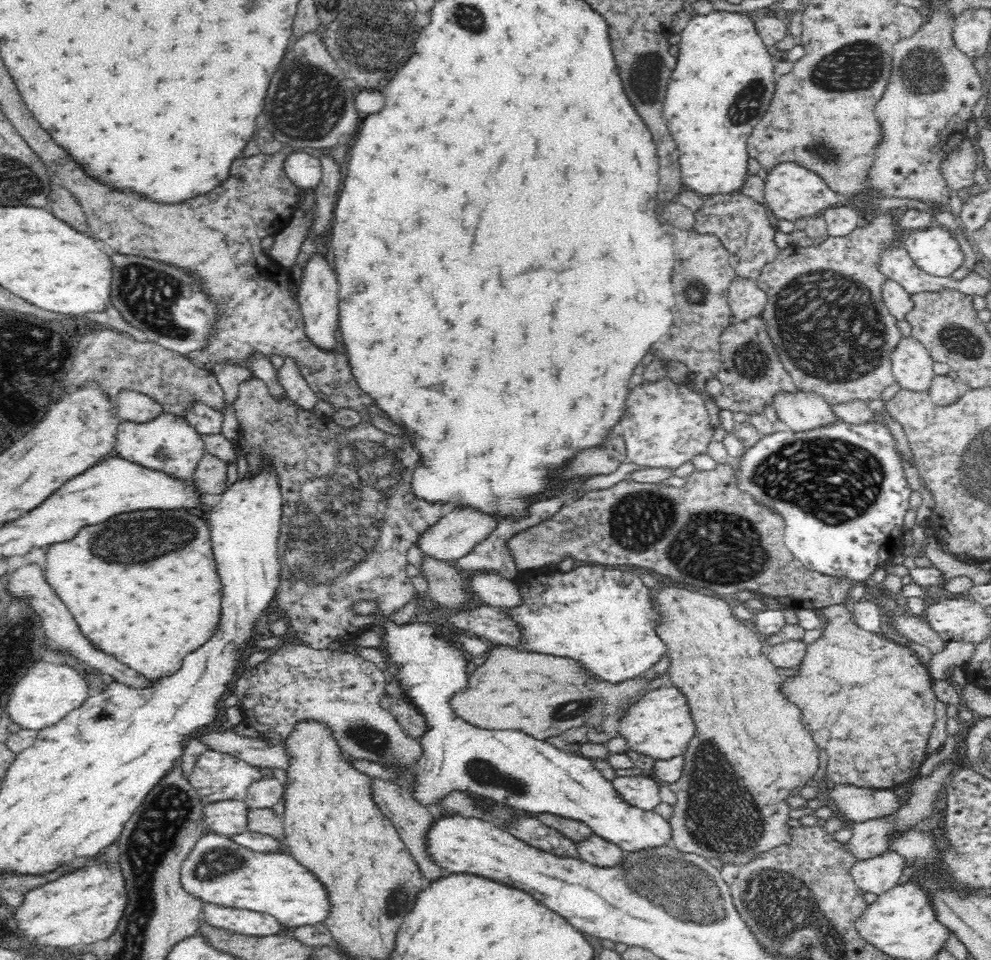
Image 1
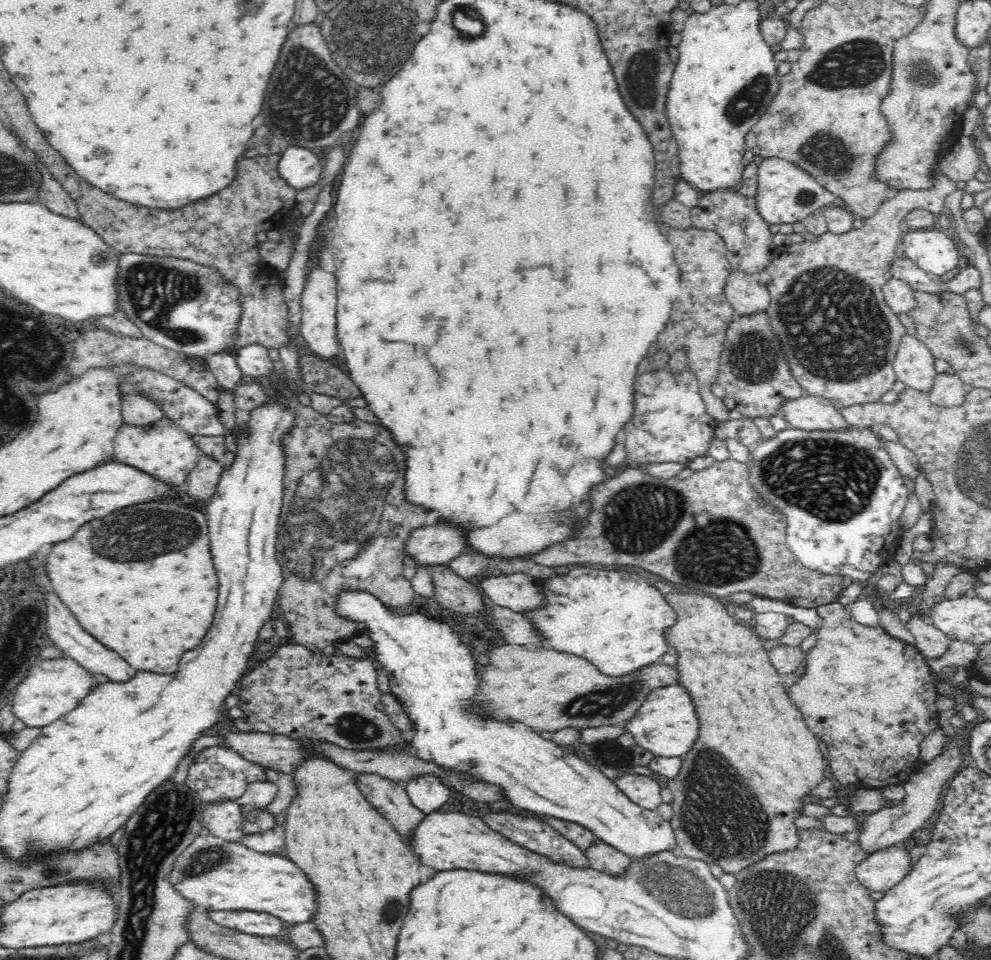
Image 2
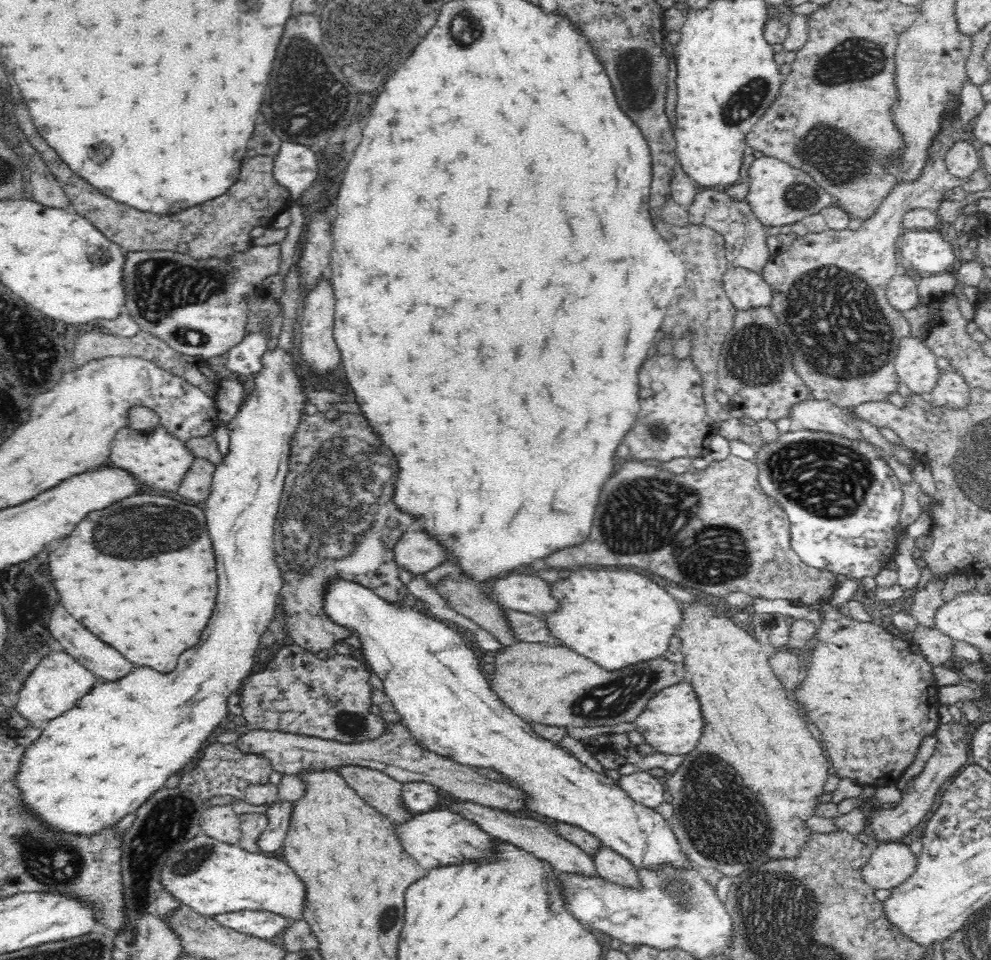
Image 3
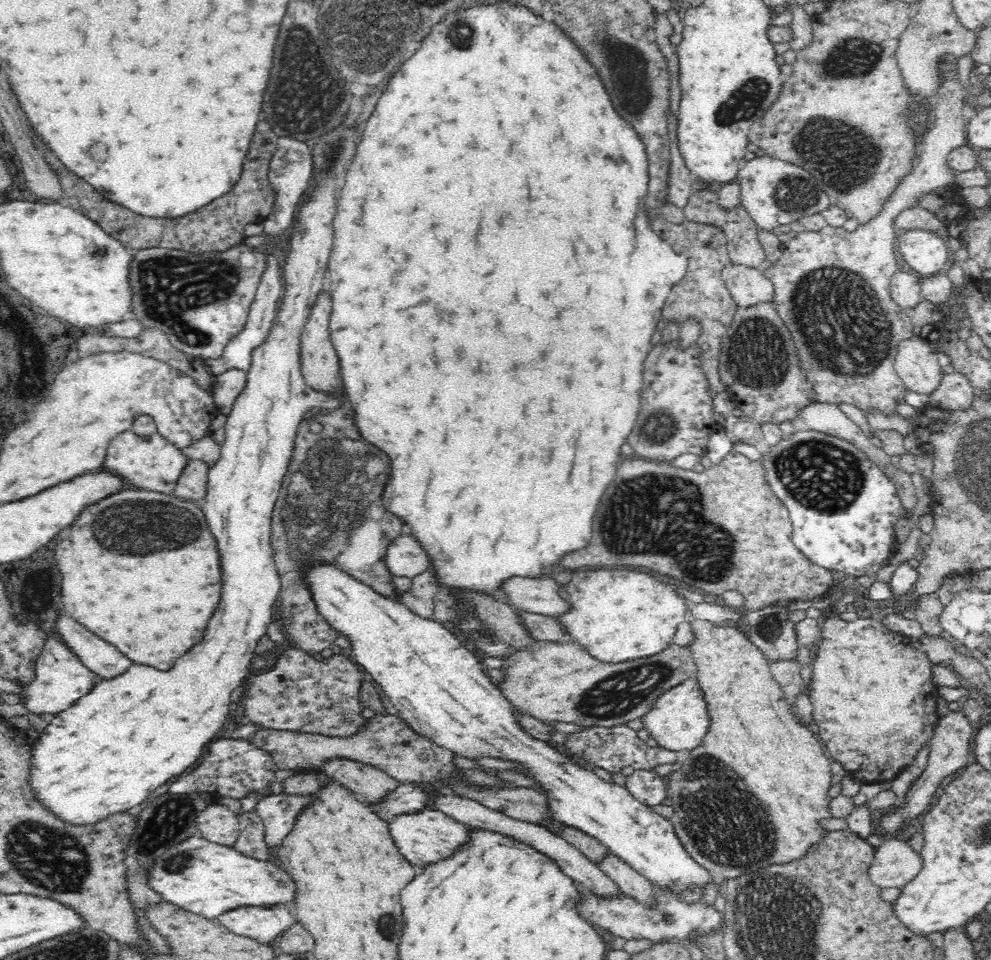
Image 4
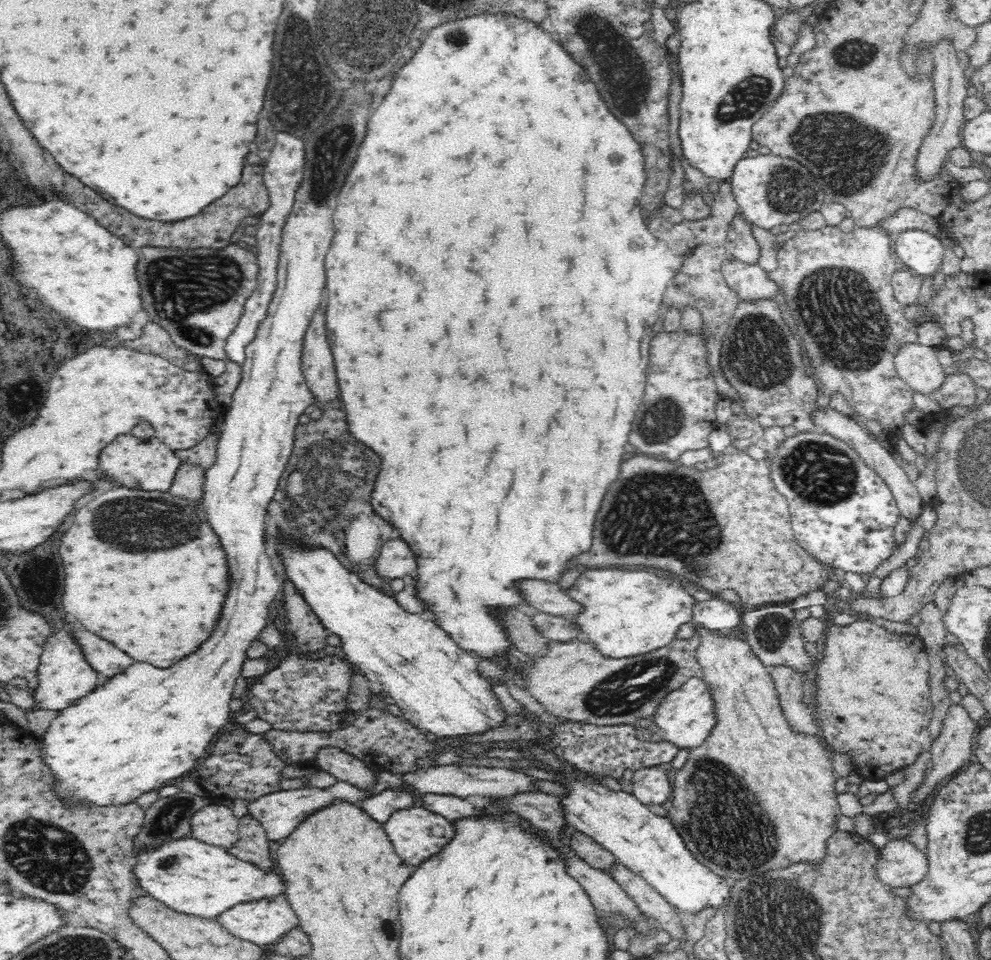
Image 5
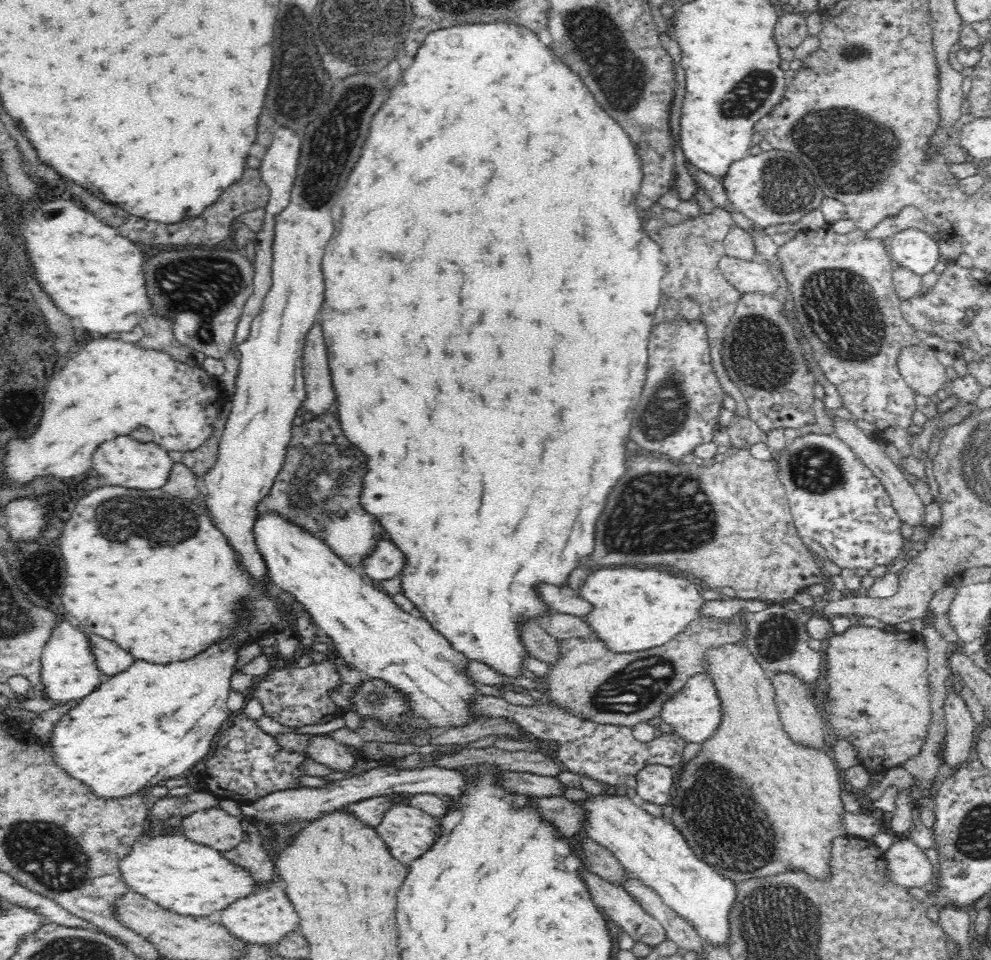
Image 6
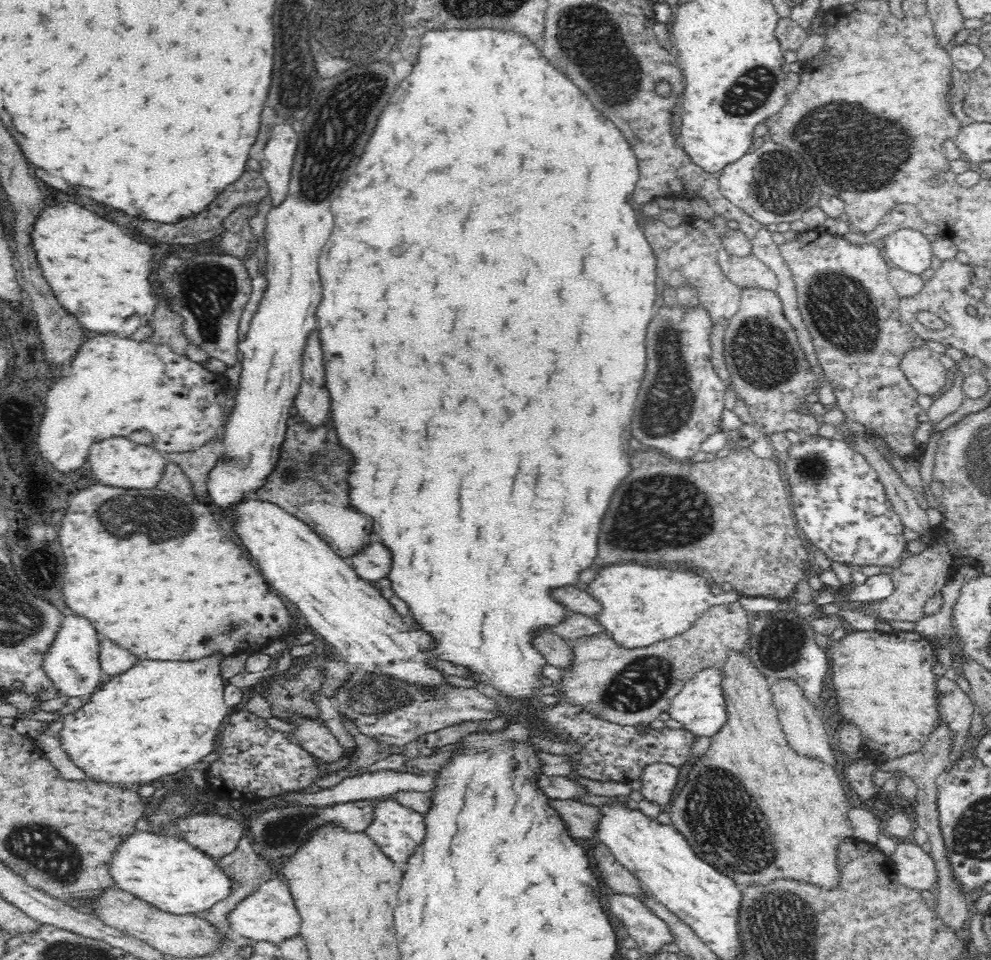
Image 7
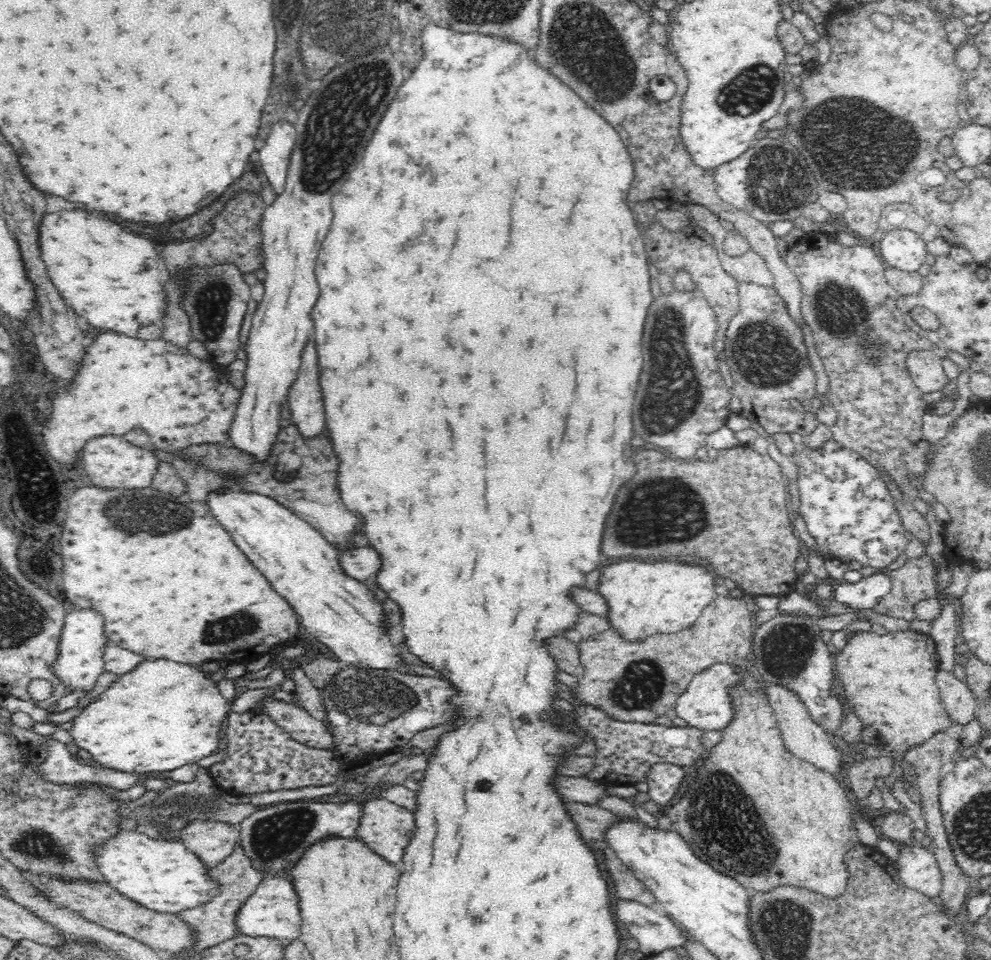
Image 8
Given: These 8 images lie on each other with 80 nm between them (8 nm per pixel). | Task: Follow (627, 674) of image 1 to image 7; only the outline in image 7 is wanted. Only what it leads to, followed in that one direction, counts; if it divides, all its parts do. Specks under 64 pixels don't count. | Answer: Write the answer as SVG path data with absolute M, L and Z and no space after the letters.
M622 564L622 566L608 566L596 574L588 585L587 591L602 603L602 612L596 617L604 625L604 631L622 646L636 648L648 646L662 638L672 638L674 632L682 632L690 628L700 614L710 606L730 604L739 601L741 595L736 589L714 596L710 586L711 580L704 578L696 570L682 570L682 568L654 568L654 566L640 566L640 564Z

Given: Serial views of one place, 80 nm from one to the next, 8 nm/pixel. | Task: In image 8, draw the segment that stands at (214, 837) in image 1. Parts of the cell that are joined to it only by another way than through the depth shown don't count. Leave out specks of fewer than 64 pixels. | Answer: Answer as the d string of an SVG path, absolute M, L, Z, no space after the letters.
M121 830L96 845L91 854L107 886L151 911L175 914L202 904L217 893L215 884L207 878L207 868L179 840L158 840L134 830Z

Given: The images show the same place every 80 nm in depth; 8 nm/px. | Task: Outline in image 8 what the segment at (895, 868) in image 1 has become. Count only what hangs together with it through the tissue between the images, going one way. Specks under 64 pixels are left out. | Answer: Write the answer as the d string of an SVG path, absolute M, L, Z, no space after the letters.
M911 843L900 845L899 853L895 866L902 882L926 896L939 896L942 892L942 869L932 850Z

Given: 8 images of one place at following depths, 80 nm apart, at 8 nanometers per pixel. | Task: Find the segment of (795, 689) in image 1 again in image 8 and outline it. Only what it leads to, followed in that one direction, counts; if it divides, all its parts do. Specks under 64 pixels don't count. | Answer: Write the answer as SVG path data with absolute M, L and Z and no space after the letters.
M910 630L884 635L860 631L850 634L846 644L836 658L835 678L844 684L844 694L863 724L872 724L878 731L880 744L888 746L895 755L903 755L954 726L936 686L939 658L930 635Z

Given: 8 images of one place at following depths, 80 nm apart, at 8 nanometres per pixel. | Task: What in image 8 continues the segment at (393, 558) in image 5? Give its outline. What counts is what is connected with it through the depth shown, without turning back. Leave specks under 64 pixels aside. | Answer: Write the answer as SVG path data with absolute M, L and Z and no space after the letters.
M355 547L338 553L338 564L346 576L358 581L368 580L378 570L378 556L370 548Z

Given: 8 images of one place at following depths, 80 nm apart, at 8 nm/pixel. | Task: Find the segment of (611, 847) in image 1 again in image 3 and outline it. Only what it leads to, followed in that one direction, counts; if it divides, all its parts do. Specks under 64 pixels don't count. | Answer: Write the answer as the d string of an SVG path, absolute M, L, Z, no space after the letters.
M603 846L600 848L600 852L593 857L593 861L600 876L608 882L632 890L642 890L644 888L644 883L642 883L637 868L617 852Z

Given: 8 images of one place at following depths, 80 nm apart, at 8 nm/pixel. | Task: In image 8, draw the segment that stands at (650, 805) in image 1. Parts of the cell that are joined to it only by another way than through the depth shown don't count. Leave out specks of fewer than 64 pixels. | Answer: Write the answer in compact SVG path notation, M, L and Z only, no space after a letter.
M654 764L648 772L648 796L650 800L664 806L676 796L678 788L686 778L686 770L677 764Z

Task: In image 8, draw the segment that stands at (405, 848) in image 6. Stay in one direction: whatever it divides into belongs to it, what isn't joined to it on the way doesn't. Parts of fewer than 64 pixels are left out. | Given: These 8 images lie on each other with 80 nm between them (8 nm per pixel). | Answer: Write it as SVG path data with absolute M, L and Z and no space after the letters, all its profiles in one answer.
M370 797L367 802L361 804L361 813L357 818L355 837L359 842L368 846L376 856L380 854L386 862L400 862L402 848L406 846L406 836L410 836L410 824L412 824L411 810L406 810L397 804L377 797Z

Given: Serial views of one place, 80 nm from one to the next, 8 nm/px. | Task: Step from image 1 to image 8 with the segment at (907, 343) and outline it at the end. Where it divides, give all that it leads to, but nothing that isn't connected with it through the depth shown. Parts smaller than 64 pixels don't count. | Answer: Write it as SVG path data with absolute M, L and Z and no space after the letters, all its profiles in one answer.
M913 351L907 356L906 368L918 388L928 392L941 391L947 384L941 358L933 351Z

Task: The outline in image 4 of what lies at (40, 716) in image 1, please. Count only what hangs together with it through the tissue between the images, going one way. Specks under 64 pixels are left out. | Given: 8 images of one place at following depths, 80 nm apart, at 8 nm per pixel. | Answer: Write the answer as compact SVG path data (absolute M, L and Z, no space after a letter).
M48 638L36 660L35 676L32 683L23 686L24 706L30 711L57 715L70 708L74 702L88 694L96 684L96 673L92 672L76 655L70 645L60 638Z

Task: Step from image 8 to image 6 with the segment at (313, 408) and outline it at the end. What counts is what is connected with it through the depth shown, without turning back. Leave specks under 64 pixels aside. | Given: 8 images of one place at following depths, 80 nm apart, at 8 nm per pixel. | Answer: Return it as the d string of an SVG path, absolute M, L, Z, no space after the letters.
M316 323L306 336L302 362L305 397L299 408L301 413L308 412L316 419L329 413L330 406L334 404L334 390L330 388L330 372L326 364L322 328L318 328Z

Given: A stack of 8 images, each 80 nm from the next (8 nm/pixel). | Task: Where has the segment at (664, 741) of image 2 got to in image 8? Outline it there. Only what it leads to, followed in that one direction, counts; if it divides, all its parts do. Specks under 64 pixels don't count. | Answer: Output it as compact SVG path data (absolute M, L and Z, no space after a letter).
M716 663L698 672L682 693L675 706L678 717L683 718L688 725L702 728L707 731L726 729L726 726L734 720L734 697L730 695L732 688L742 686L744 677L738 671L738 665L730 663Z

